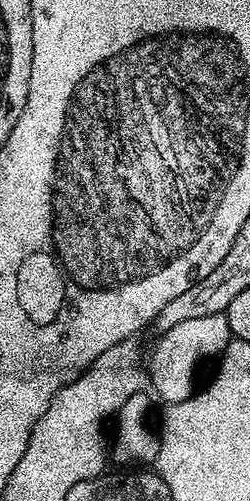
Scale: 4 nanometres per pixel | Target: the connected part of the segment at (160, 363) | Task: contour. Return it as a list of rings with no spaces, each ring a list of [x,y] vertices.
[[[225,312],[186,319],[175,327],[163,330],[160,337],[151,355],[148,355],[146,373],[151,392],[154,395],[156,393],[166,405],[191,397],[196,387],[194,375],[200,361],[212,355],[219,356],[232,340],[228,316]]]

